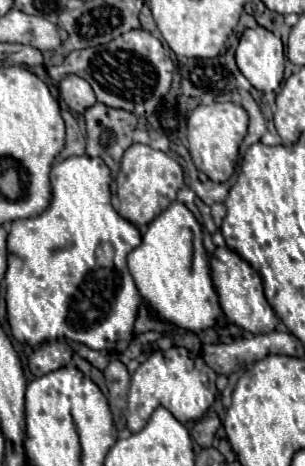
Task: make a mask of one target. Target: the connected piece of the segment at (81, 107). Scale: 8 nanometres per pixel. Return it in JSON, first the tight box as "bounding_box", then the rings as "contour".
{"bounding_box":[60,75,96,113],"contour":[[[68,75],[60,81],[60,97],[74,113],[84,113],[96,103],[92,87],[76,75]]]}

